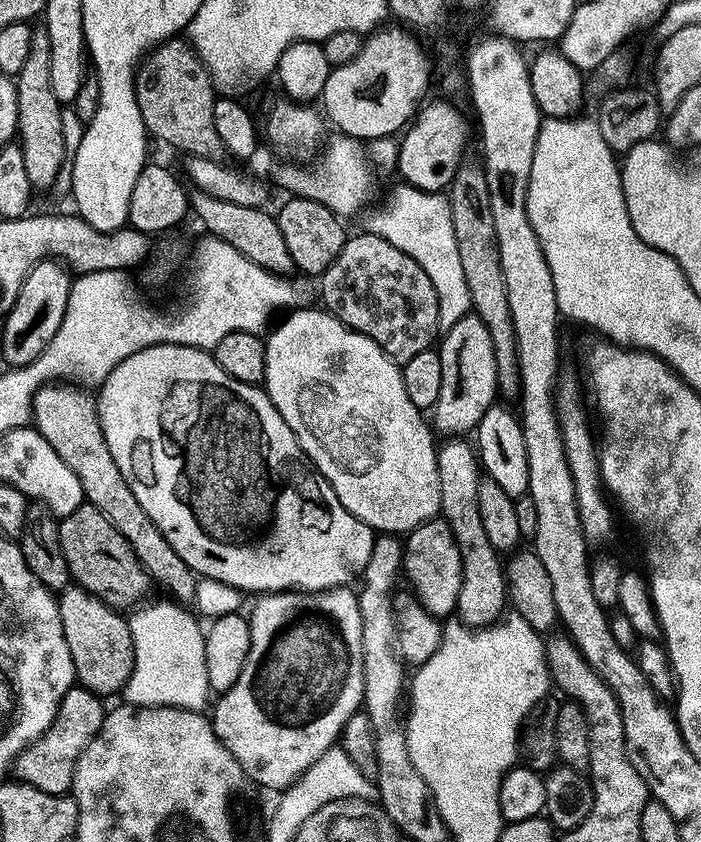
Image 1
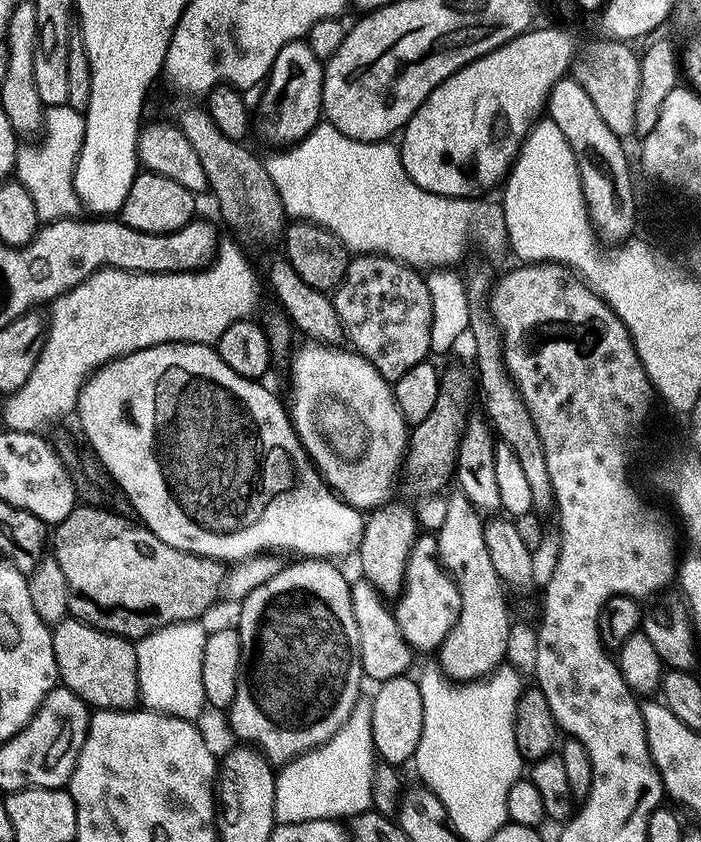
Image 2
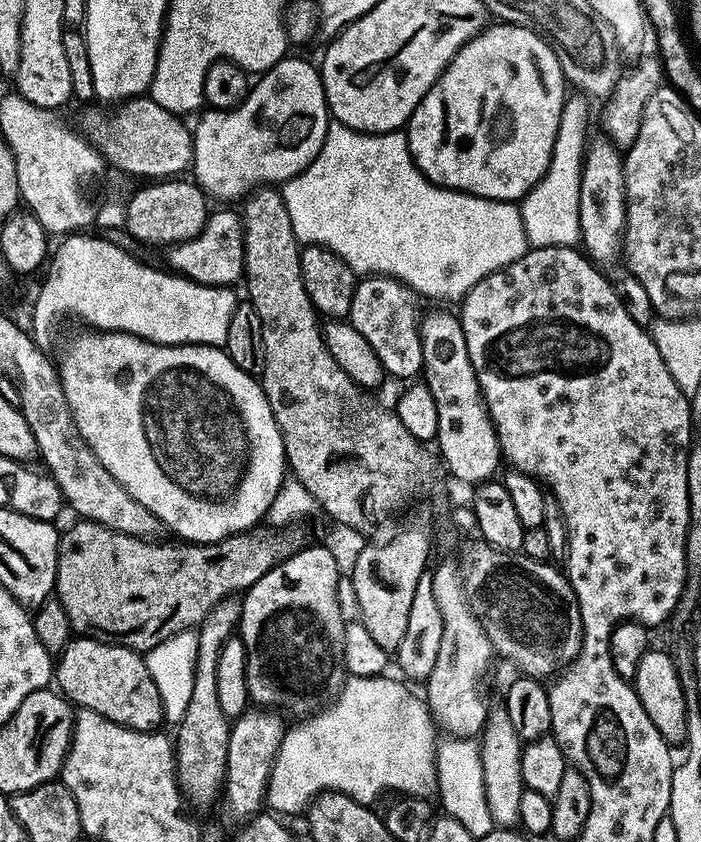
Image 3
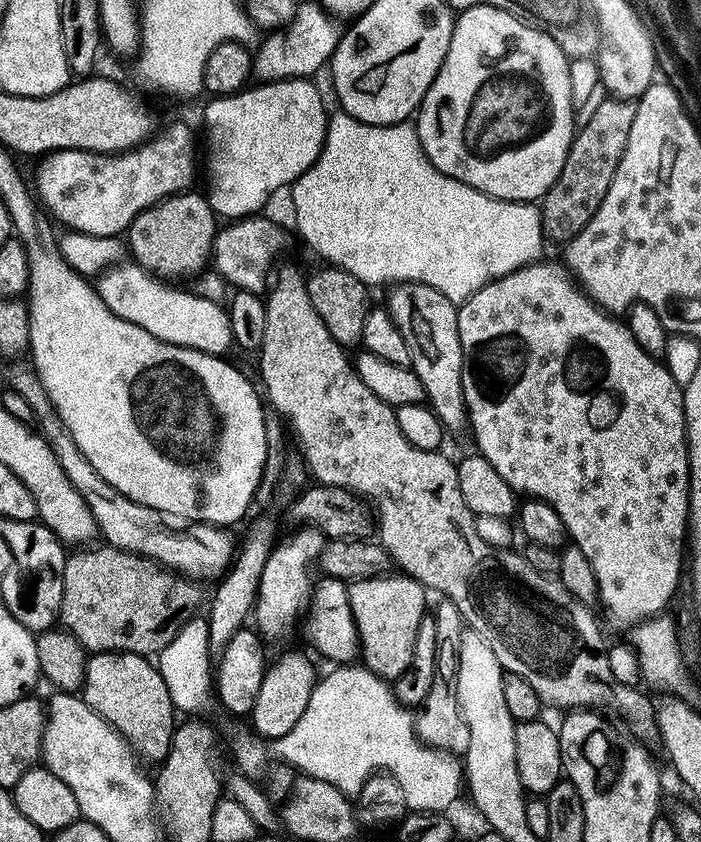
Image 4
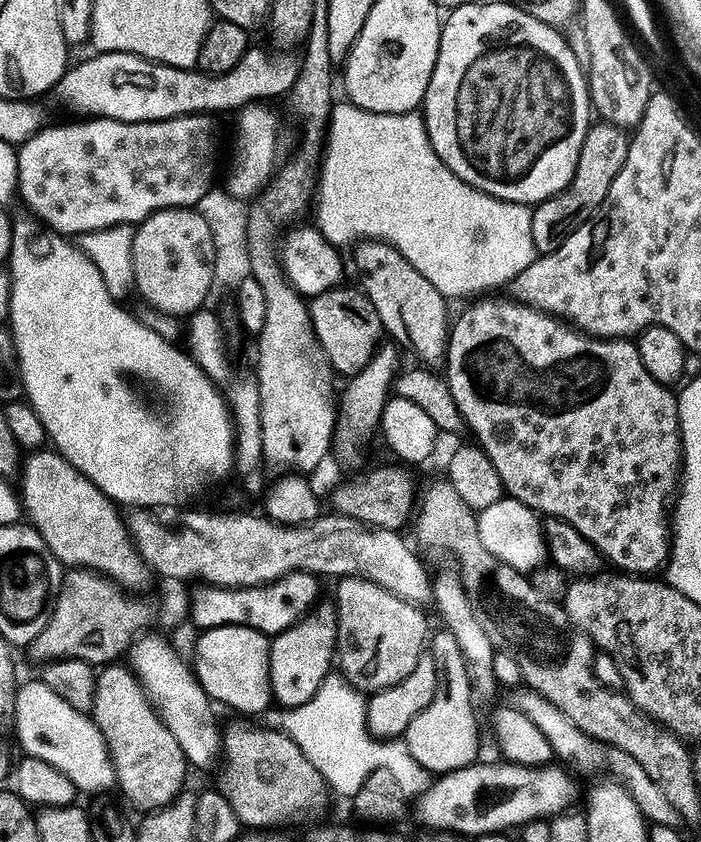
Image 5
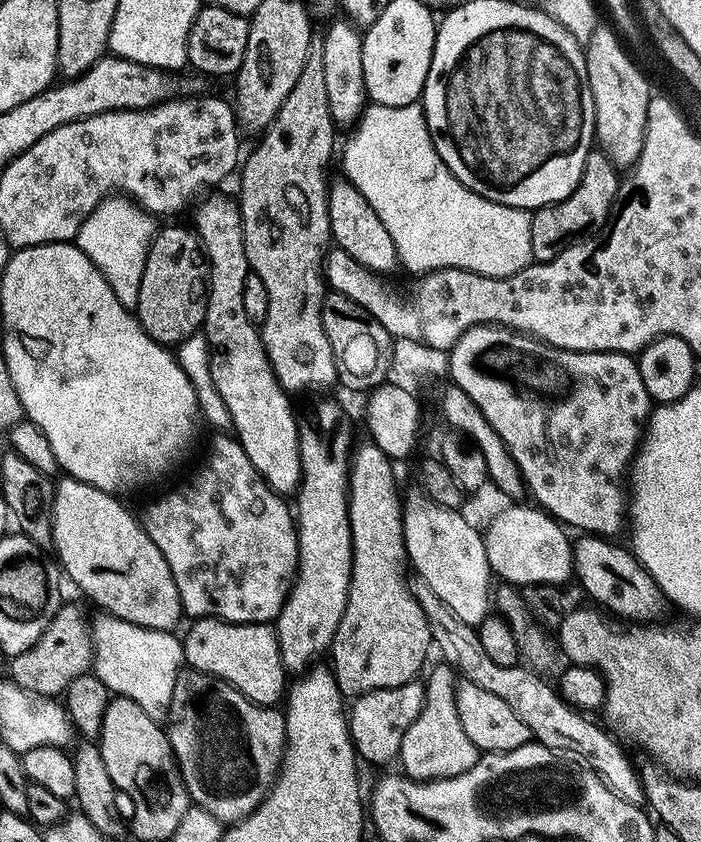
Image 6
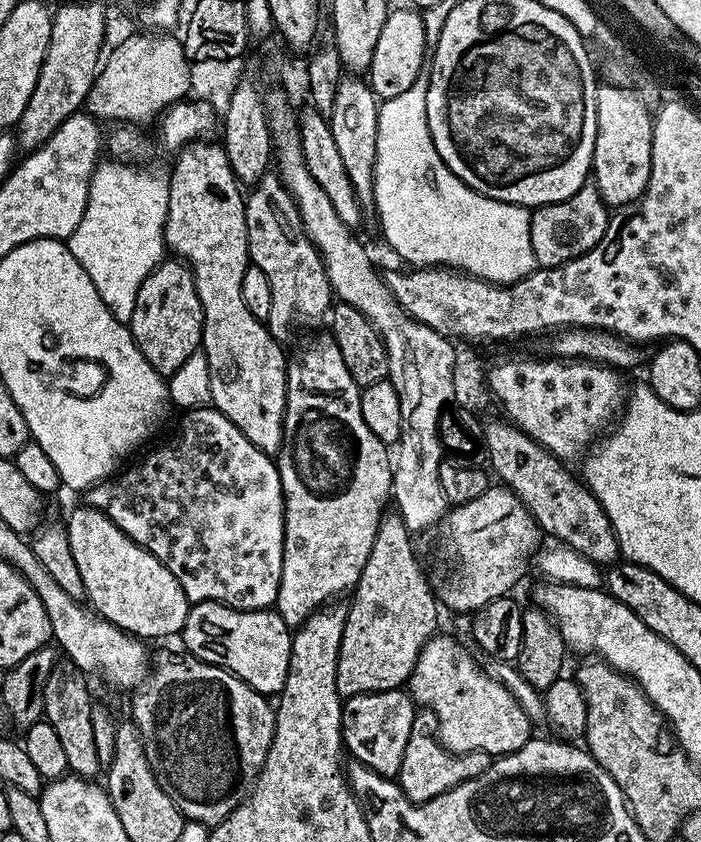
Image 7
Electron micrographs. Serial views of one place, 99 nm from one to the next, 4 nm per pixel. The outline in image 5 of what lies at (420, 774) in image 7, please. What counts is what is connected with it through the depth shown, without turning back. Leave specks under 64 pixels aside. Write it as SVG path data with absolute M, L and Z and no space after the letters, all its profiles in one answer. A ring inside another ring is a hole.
M447 630L433 631L430 652L436 657L440 673L440 686L426 710L419 712L406 726L402 741L409 748L415 761L431 774L462 770L477 763L480 752L480 728L476 725L476 710L472 706L474 689L468 674L468 665L454 638Z

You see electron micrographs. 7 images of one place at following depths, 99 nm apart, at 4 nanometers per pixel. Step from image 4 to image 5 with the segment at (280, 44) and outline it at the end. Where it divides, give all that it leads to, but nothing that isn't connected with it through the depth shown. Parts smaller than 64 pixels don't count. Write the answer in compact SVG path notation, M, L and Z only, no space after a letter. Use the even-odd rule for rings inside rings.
M249 46L242 62L234 66L234 70L226 70L217 76L196 68L175 68L169 64L160 64L156 60L147 60L145 56L129 52L96 52L89 60L73 63L62 74L56 83L54 96L57 96L68 108L73 108L84 118L99 118L101 120L117 120L118 122L154 122L169 120L175 116L195 116L197 114L217 114L216 112L239 113L248 105L257 102L268 102L271 96L282 97L288 94L298 78L301 61L292 57L288 50L276 50L272 53L268 48Z

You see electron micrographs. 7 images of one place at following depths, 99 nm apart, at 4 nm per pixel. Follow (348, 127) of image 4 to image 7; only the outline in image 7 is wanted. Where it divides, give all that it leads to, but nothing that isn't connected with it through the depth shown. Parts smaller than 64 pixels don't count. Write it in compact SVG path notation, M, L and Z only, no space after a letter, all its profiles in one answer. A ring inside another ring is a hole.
M422 70L418 74L414 86L410 86L410 90L406 90L406 94L398 94L394 98L390 98L386 101L378 114L378 146L376 147L376 173L374 174L374 205L376 204L376 212L380 215L380 228L384 231L384 236L388 239L389 246L408 263L405 265L447 266L453 270L466 272L469 276L477 276L480 280L489 280L491 284L503 284L505 286L513 284L514 281L531 274L537 267L537 262L534 258L534 250L530 246L529 209L525 208L523 204L507 204L501 200L486 198L482 194L478 194L470 186L466 186L466 182L459 180L454 173L448 169L446 162L442 162L442 158L438 154L434 142L430 138L430 126L426 118L427 89L428 72Z

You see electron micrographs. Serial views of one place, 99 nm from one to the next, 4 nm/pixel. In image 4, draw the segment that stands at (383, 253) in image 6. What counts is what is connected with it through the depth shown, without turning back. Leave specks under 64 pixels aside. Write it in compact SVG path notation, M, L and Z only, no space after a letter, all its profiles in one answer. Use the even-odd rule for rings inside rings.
M400 282L388 296L386 307L394 326L406 338L410 350L410 367L418 374L424 387L426 403L432 413L444 423L449 433L468 423L468 411L462 394L462 342L458 338L458 308L446 294L434 286Z

